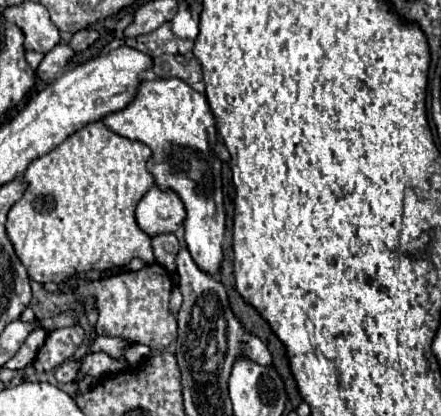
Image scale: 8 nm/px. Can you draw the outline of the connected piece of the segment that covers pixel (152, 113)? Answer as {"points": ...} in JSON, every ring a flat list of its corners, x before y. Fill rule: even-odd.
{"points":[[156,79,156,81,142,81,138,93,130,105,124,109,110,113,102,119,102,123,128,139,142,141,154,153,154,181,162,189,174,189,186,207,186,245,200,269,210,275,220,271,224,251,224,201,222,201,222,177,220,165,216,165,216,157,212,153,210,139,216,135,216,125,208,101,204,95,194,91,182,79],[176,153,184,155,184,167,176,169,180,159],[194,167,200,167,200,181,192,177],[206,181,206,193,204,185]]}

